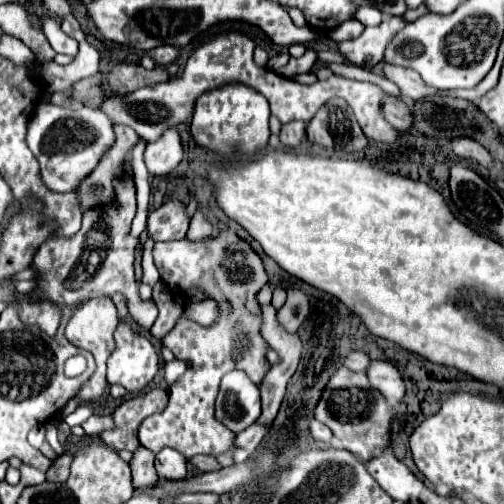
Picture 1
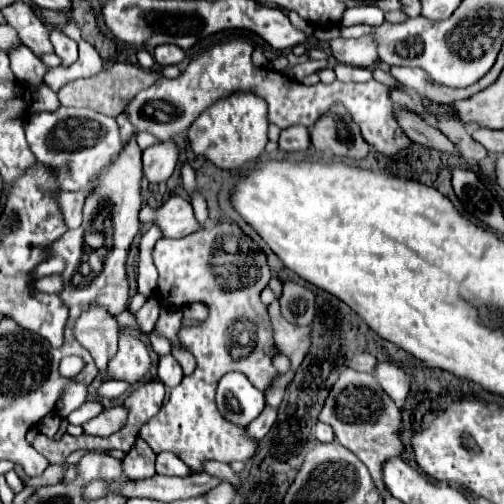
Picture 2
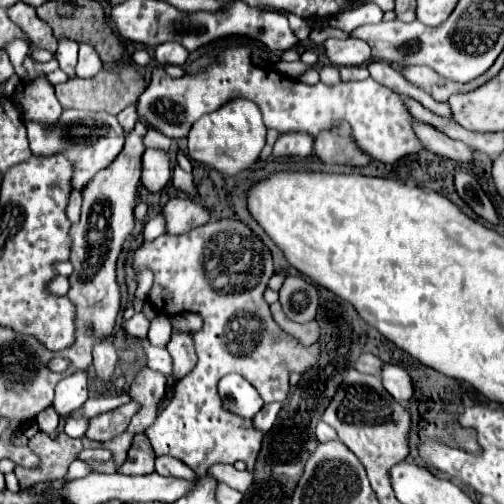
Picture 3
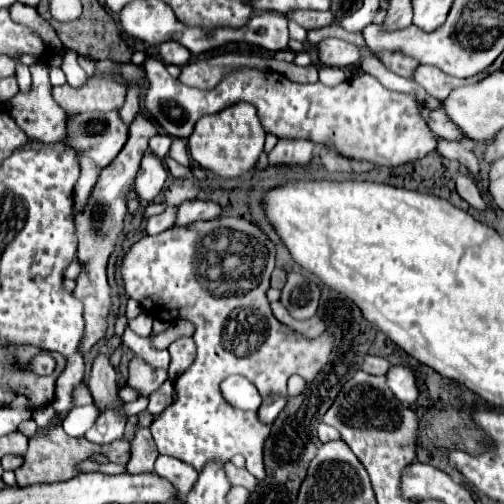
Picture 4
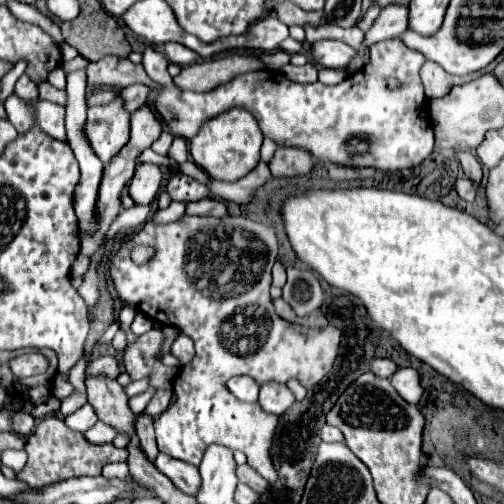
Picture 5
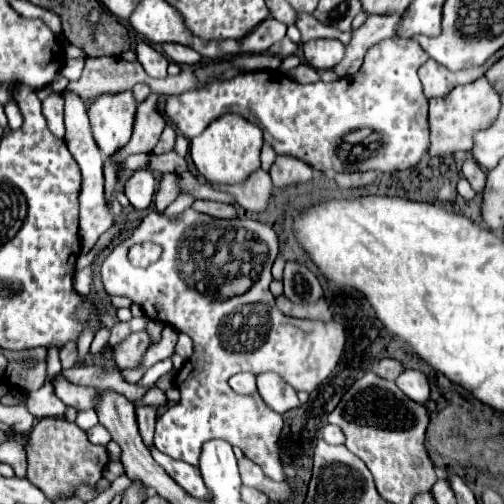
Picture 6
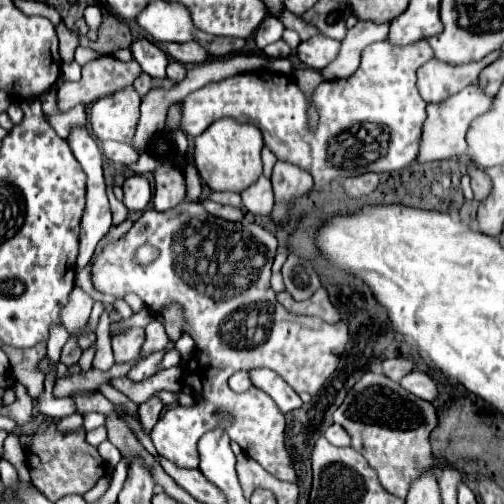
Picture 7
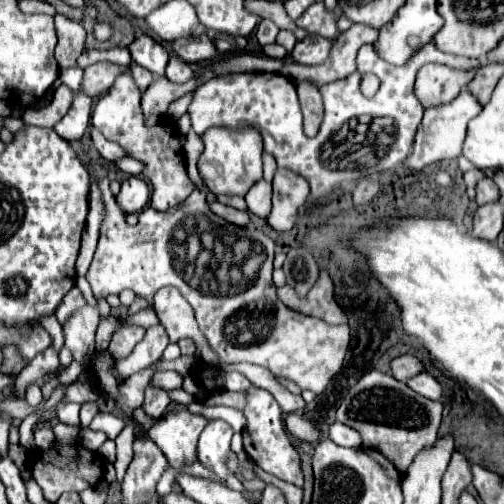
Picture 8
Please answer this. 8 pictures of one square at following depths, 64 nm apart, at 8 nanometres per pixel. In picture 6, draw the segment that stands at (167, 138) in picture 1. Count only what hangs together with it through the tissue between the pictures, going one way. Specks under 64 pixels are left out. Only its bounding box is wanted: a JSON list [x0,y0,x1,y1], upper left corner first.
[124,168,156,210]

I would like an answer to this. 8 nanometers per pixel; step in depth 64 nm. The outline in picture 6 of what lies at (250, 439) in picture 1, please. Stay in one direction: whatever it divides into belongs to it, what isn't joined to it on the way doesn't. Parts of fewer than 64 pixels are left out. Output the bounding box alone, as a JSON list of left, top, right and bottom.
[256,372,300,414]

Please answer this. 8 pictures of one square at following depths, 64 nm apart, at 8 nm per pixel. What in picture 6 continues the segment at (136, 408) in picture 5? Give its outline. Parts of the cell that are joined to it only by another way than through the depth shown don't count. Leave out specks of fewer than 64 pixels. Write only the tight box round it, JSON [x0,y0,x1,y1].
[136,388,168,406]

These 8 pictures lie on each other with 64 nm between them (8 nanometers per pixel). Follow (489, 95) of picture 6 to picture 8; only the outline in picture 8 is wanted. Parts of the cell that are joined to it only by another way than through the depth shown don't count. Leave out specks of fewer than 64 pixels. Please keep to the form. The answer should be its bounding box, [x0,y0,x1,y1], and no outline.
[404,90,482,170]

